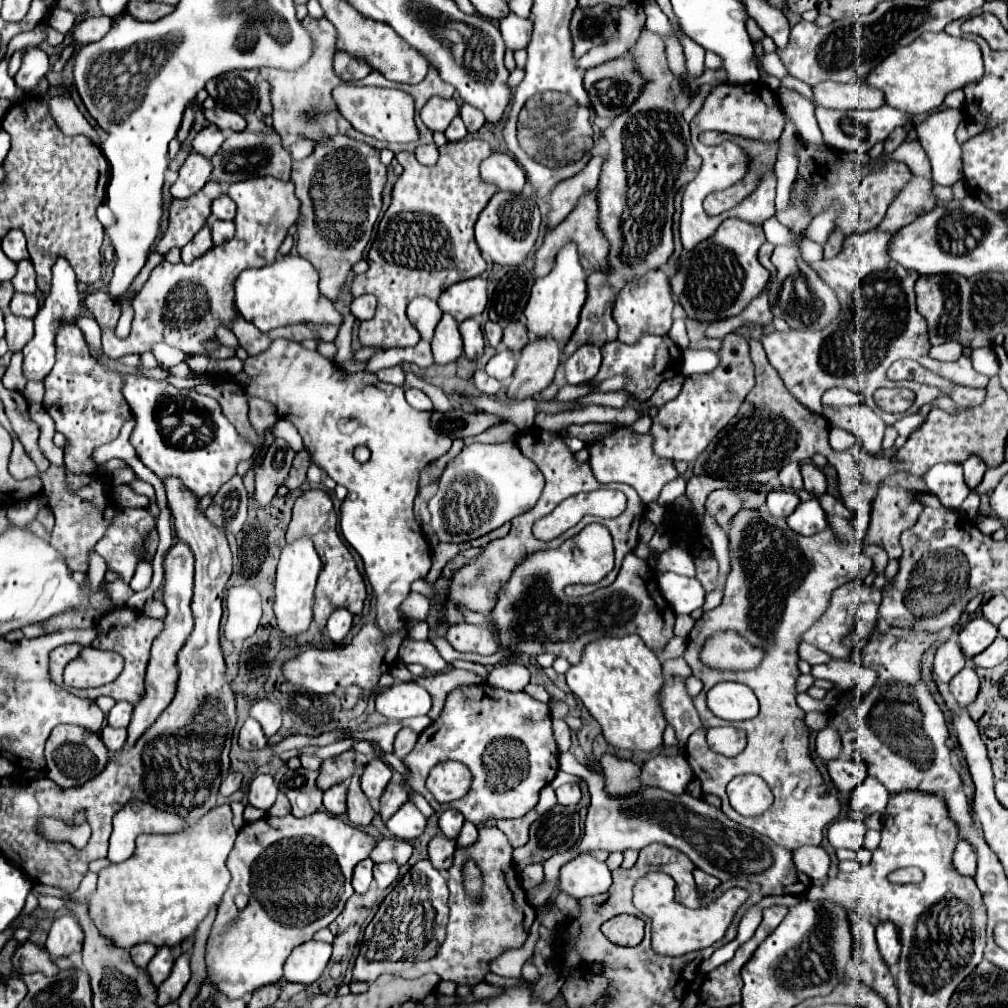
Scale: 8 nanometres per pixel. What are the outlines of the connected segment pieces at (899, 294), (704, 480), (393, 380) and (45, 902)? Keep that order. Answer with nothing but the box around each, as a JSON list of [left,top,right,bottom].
[[762,178,988,414],[686,476,728,524],[376,366,406,388],[38,896,64,913]]

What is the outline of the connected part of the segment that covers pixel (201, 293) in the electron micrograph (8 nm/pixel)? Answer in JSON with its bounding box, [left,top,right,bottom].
[102,178,318,358]

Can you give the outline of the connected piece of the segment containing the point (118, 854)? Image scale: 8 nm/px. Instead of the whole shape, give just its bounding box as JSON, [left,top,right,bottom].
[108,802,186,864]

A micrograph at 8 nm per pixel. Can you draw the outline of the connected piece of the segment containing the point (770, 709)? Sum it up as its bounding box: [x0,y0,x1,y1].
[684,508,872,850]

